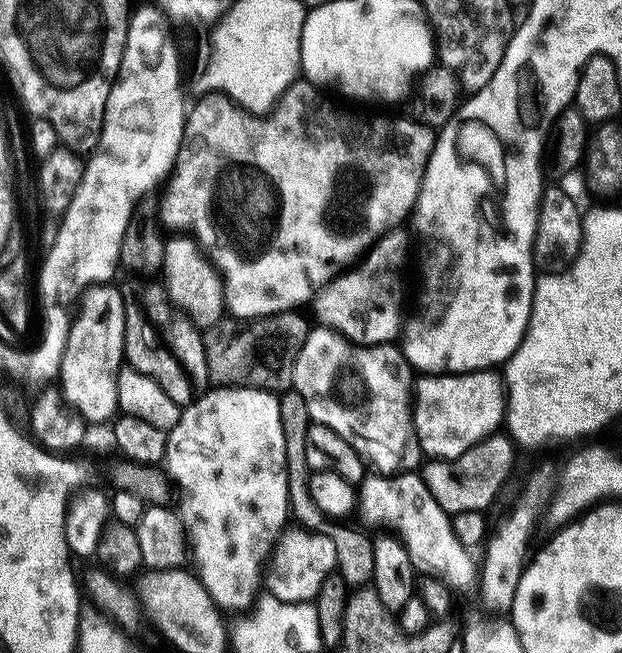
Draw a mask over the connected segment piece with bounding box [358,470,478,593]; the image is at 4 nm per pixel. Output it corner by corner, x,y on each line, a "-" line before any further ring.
405,470
394,476
365,475
358,486
358,512
372,524
389,524
408,548
417,573
431,574
457,593
478,584
478,560
454,532
452,516
434,502
423,475

